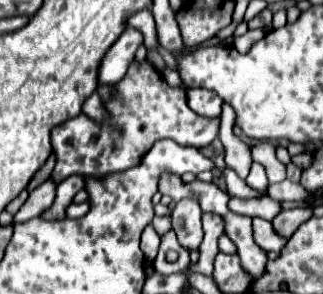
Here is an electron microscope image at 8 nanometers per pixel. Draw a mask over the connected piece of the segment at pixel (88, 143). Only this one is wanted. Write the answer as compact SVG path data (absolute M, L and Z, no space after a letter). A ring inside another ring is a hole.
M136 59L130 61L124 79L114 85L112 97L108 101L104 101L104 107L106 107L108 119L106 119L106 123L100 123L98 127L96 127L94 119L90 119L84 113L54 127L54 135L50 135L52 137L52 149L56 153L56 167L50 175L50 179L54 183L60 183L62 179L68 179L70 175L98 175L100 177L100 175L108 175L108 173L126 171L126 169L138 165L142 161L142 157L146 155L146 151L150 151L150 147L158 139L174 139L180 145L202 149L202 147L210 145L218 135L218 123L220 121L196 115L186 103L186 89L184 87L170 87L164 81L164 77L160 75L160 71L156 71L156 67L148 59L144 59L140 63Z

